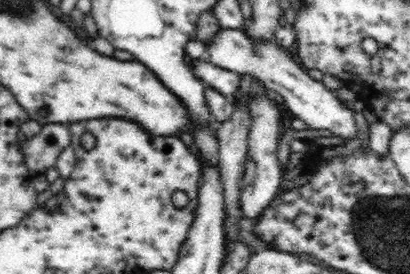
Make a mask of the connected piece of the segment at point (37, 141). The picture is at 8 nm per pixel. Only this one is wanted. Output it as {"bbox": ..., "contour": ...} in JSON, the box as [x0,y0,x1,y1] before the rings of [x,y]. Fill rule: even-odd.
{"bbox":[17,123,70,174],"contour":[[[62,123],[43,125],[34,137],[17,143],[28,170],[35,174],[44,174],[49,167],[55,167],[56,159],[69,145],[70,130]]]}

